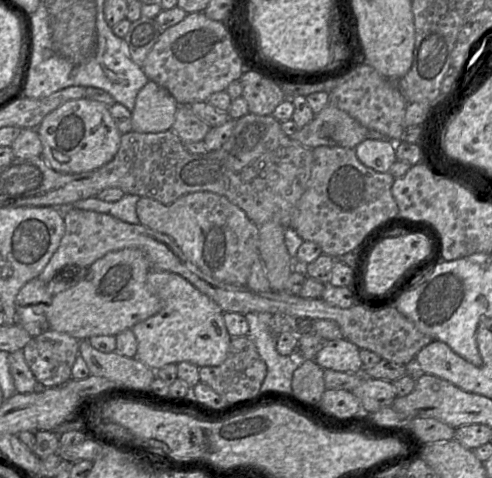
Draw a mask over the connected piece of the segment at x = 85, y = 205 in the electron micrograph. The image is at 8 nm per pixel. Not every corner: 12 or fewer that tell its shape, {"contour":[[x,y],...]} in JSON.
{"contour":[[124,194],[105,202],[89,197],[72,207],[109,214],[137,224],[136,204],[140,196]]}

